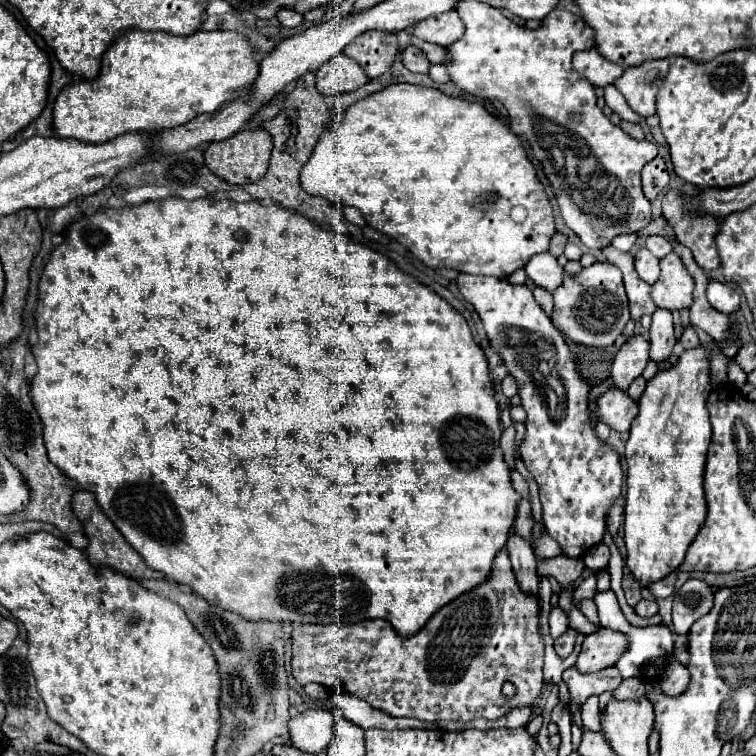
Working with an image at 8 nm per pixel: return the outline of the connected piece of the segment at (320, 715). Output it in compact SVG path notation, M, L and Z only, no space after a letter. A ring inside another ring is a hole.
M307 709L299 713L289 721L291 743L307 753L317 753L329 747L333 721L333 713L323 709Z

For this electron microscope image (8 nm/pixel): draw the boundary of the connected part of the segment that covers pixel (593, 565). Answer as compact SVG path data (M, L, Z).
M601 543L601 545L595 545L593 549L587 551L583 563L591 573L599 573L609 565L609 559L611 559L611 551L605 543Z

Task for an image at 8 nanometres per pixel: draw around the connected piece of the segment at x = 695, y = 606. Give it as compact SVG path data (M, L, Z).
M689 579L673 599L673 631L685 635L689 627L713 607L713 589L697 579Z

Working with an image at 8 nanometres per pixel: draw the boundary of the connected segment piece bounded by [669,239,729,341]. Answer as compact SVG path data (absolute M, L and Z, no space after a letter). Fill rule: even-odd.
M677 239L669 241L673 247L673 253L677 253L683 261L683 265L687 267L689 275L695 279L695 291L693 291L693 305L689 307L689 319L693 325L701 327L703 331L707 331L715 341L723 341L727 339L727 329L729 329L729 317L725 313L719 313L717 309L713 309L705 297L705 289L709 285L709 277L703 273L703 269L695 263L691 251L679 243Z

